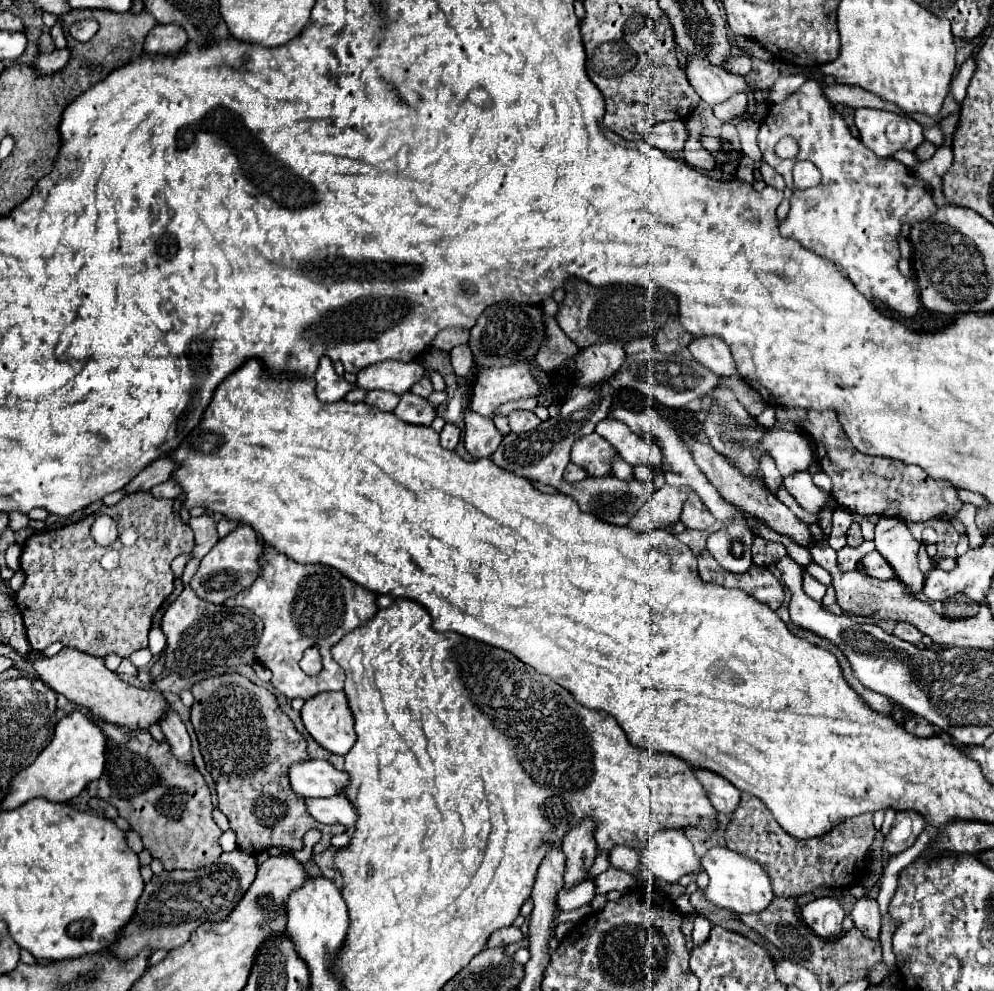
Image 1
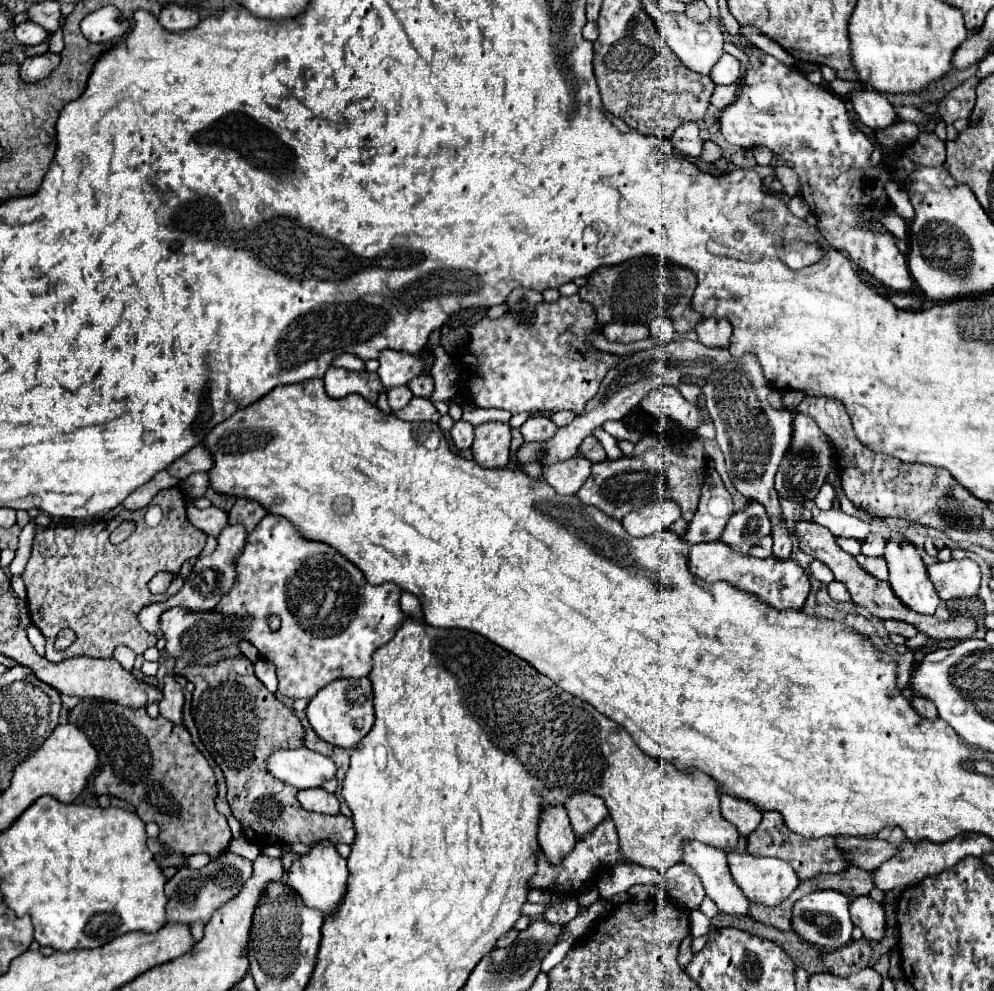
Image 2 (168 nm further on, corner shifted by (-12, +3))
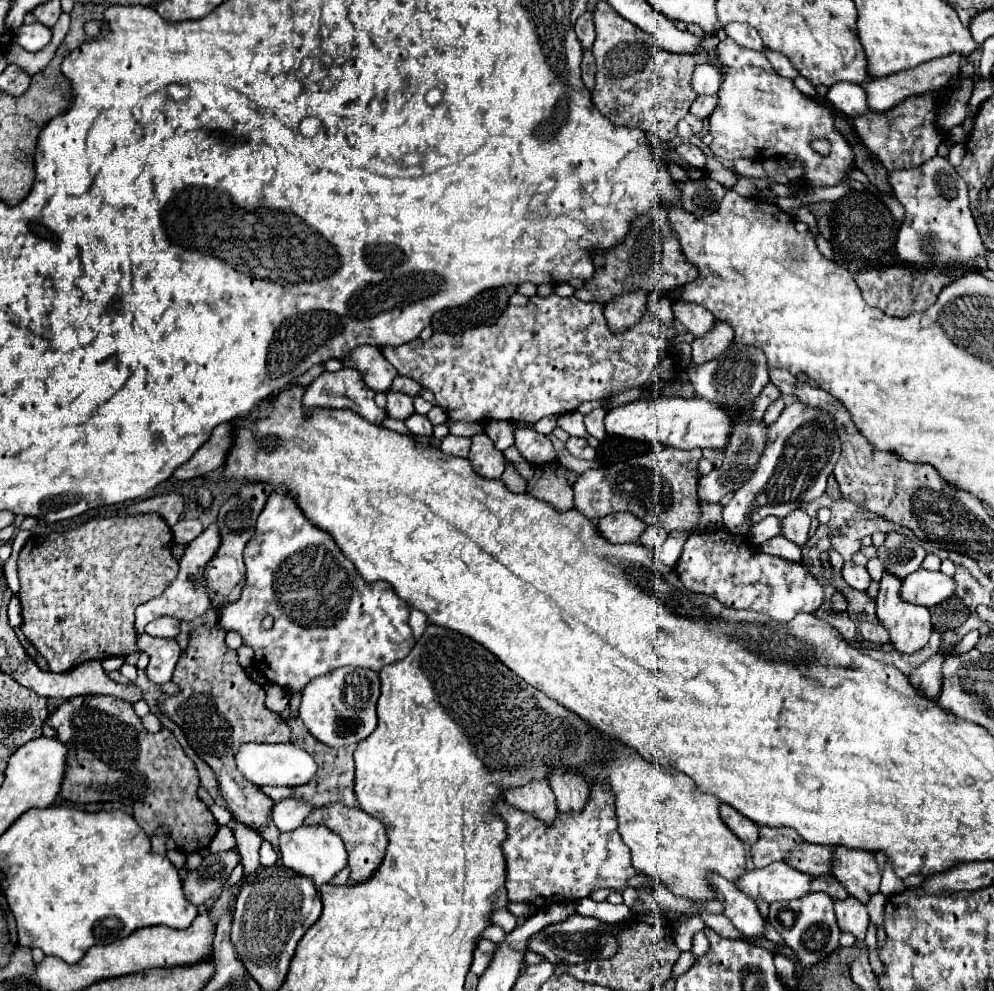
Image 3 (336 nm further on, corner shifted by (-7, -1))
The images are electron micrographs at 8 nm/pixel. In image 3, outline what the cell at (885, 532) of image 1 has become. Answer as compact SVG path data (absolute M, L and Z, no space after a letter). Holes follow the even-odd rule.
M885 572L883 580L881 580L877 602L875 602L877 604L877 618L879 618L881 626L889 632L889 638L891 638L889 642L893 644L893 648L901 654L913 654L929 642L933 631L931 614L925 606L915 606L915 604L903 602L899 598L899 588L901 588L901 580Z

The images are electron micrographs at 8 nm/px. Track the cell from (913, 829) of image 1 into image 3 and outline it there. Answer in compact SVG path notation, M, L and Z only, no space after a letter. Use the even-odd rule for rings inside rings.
M801 844L797 850L791 850L789 858L785 862L801 872L821 876L829 874L831 870L831 858L833 858L835 848L833 846L817 846L817 844Z

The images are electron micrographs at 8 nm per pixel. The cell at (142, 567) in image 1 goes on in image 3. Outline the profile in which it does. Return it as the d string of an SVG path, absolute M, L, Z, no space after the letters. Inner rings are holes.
M155 512L125 518L93 518L69 532L51 532L27 540L19 554L21 630L47 660L51 672L67 672L89 660L135 654L135 608L159 596L179 570L177 560L171 556L171 540L171 528Z

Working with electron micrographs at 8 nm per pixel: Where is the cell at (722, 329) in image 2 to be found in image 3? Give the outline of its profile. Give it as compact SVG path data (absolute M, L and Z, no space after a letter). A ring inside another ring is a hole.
M673 302L673 316L675 320L679 320L695 338L707 334L713 324L715 324L715 318L713 314L709 314L709 310L705 310L703 306L697 306L697 304L689 304L689 302Z

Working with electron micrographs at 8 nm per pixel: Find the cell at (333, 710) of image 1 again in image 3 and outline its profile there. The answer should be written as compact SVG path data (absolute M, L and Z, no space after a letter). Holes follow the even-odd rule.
M353 666L331 670L325 676L313 678L309 686L305 686L299 706L299 716L305 722L307 730L323 744L331 748L357 744L367 738L373 728L377 728L375 704L381 694L379 674L375 670L361 670Z

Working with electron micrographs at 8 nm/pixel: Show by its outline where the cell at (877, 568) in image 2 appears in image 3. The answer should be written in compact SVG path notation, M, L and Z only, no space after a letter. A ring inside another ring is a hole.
M845 562L843 568L841 568L841 574L843 574L843 580L847 582L847 586L851 586L853 590L861 590L863 592L871 584L871 576L869 576L867 568L857 566L853 562Z

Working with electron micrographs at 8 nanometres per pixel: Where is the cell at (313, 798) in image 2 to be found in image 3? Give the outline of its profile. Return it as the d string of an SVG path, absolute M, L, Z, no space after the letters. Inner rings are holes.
M281 800L273 806L271 810L271 822L281 830L281 832L289 832L297 826L301 826L301 822L309 816L311 812L311 804L303 802L303 800Z

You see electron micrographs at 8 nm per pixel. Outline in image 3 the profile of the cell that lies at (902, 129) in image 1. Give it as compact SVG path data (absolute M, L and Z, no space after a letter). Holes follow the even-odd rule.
M851 82L833 84L827 90L827 100L829 100L829 104L833 104L839 112L847 114L849 118L869 112L865 90L859 84L851 84Z

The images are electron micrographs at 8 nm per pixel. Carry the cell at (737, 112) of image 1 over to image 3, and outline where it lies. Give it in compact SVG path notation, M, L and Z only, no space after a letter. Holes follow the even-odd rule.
M697 96L695 102L693 102L693 106L691 106L691 110L689 110L689 114L693 114L695 118L705 120L715 110L715 104L717 104L715 96Z

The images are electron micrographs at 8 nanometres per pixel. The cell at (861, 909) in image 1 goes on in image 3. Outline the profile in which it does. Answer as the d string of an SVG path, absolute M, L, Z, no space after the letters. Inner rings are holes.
M849 896L845 900L835 900L835 916L841 932L851 932L857 938L857 942L865 940L869 914L857 898Z

